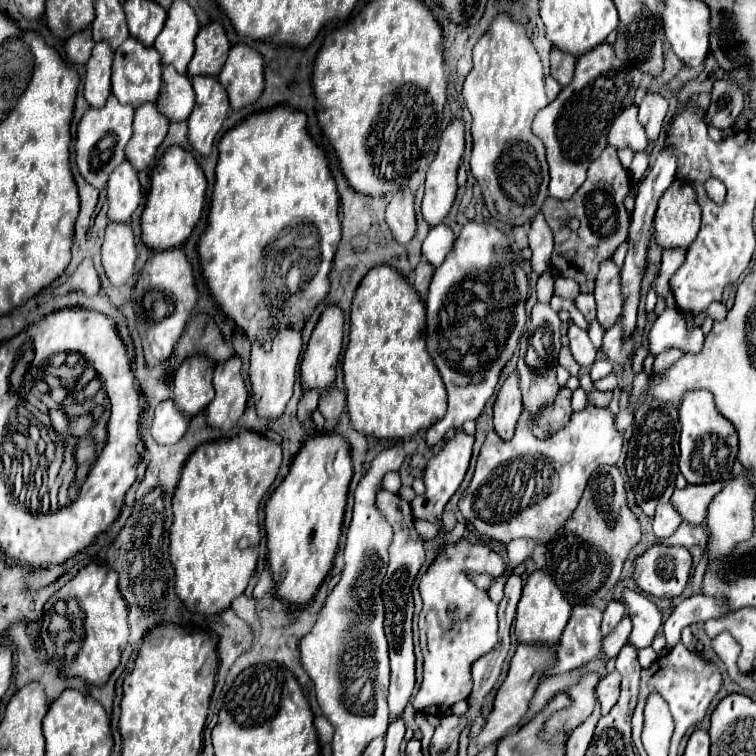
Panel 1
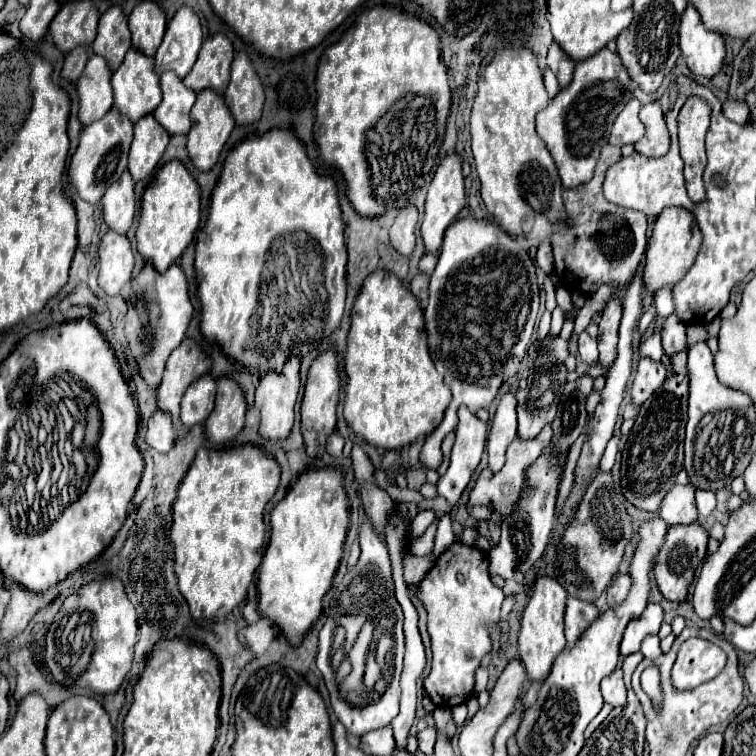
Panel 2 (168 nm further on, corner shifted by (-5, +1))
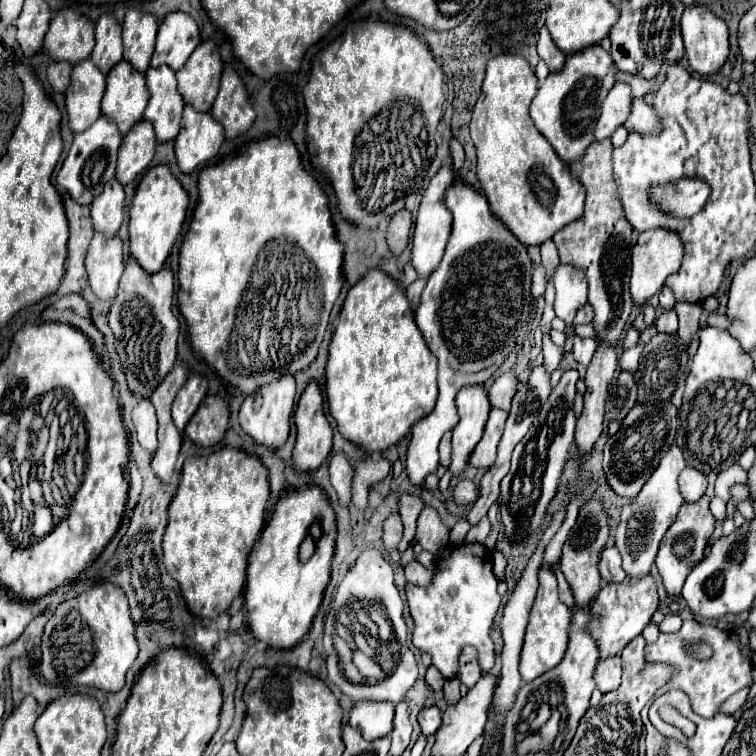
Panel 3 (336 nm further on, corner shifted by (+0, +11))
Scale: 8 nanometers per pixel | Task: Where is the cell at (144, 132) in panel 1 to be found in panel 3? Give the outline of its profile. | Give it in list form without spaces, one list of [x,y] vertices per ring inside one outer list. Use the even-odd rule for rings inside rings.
[[[148,121],[136,123],[130,133],[122,139],[118,151],[118,165],[116,165],[116,179],[122,185],[134,181],[152,161],[156,149],[156,135]]]

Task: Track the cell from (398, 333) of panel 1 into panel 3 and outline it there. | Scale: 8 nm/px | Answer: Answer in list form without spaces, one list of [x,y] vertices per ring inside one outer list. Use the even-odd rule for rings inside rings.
[[[380,269],[368,271],[346,295],[338,327],[330,341],[330,357],[326,365],[326,397],[328,409],[338,423],[340,433],[362,447],[364,451],[382,451],[396,445],[410,427],[426,417],[436,403],[436,357],[430,353],[426,341],[410,309],[406,293]]]

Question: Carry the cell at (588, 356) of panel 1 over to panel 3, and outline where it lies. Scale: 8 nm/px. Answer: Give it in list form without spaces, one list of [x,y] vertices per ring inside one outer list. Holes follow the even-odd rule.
[[[574,337],[574,351],[572,351],[572,355],[574,355],[574,359],[580,363],[580,365],[588,365],[590,363],[590,359],[592,359],[592,355],[594,355],[594,351],[596,351],[596,341],[594,339],[582,339],[582,337]]]

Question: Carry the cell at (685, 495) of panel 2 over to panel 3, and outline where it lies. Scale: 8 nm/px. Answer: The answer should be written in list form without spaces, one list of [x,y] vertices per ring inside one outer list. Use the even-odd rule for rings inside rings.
[[[686,467],[680,473],[678,483],[680,483],[680,491],[682,491],[682,497],[686,503],[698,501],[706,493],[706,487],[708,487],[706,475],[698,473],[698,469],[694,469],[694,467]]]

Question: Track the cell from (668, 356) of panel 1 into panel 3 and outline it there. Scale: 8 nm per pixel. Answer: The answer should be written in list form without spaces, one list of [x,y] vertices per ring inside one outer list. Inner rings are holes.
[[[674,309],[664,311],[658,319],[656,319],[656,329],[660,333],[676,333],[678,331],[678,317],[674,313]]]

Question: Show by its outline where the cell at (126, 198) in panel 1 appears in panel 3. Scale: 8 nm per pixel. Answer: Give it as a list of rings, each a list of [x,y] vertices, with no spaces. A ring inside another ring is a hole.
[[[112,179],[92,201],[92,227],[106,237],[114,237],[124,221],[124,187]]]

